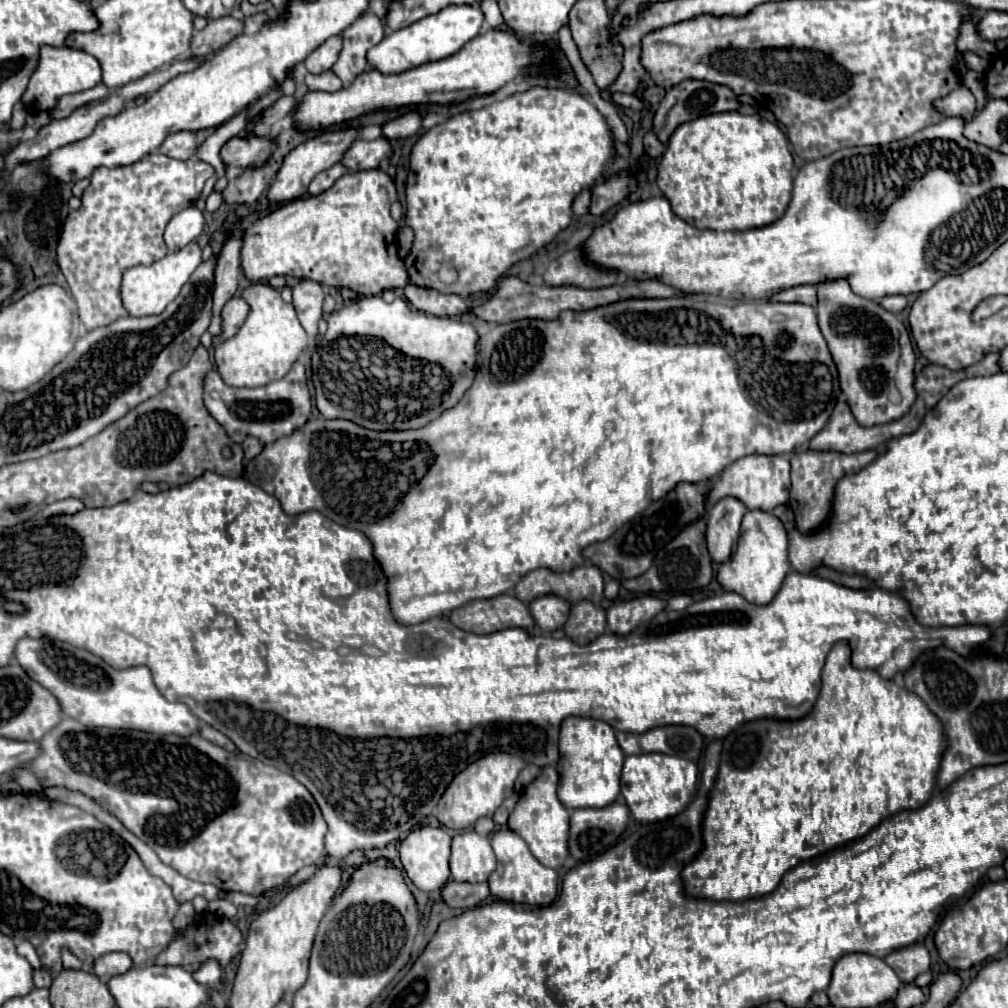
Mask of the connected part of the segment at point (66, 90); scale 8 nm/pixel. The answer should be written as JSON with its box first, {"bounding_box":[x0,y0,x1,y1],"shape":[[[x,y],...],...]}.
{"bounding_box":[22,46,102,110],"shape":[[[42,46],[40,48],[40,64],[36,68],[36,74],[32,74],[30,84],[22,96],[22,104],[28,110],[50,110],[52,106],[56,106],[56,102],[64,96],[64,94],[74,94],[74,92],[82,92],[88,88],[94,88],[96,84],[102,82],[102,70],[98,60],[82,50],[74,50],[68,46]]]}

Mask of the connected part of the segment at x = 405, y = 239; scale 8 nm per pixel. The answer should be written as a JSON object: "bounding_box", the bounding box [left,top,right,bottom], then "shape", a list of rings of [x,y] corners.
{"bounding_box":[398,226,414,258],"shape":[[[404,226],[404,228],[400,228],[400,232],[398,232],[398,246],[400,246],[400,258],[406,258],[408,256],[408,252],[410,252],[410,246],[412,246],[412,240],[414,240],[414,232],[408,228],[408,226]]]}

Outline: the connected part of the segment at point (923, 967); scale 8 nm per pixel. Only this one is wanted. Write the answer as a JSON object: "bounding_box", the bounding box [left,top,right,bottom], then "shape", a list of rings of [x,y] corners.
{"bounding_box":[886,944,930,982],"shape":[[[914,944],[914,946],[896,950],[890,956],[886,956],[886,964],[898,974],[902,982],[914,982],[918,974],[928,972],[930,956],[924,946]]]}

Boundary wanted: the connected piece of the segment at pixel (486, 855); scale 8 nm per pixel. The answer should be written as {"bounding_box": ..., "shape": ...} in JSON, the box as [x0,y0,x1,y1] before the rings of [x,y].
{"bounding_box":[450,830,496,882],"shape":[[[472,830],[456,834],[452,838],[450,870],[456,882],[486,882],[496,870],[496,856],[490,840]]]}

